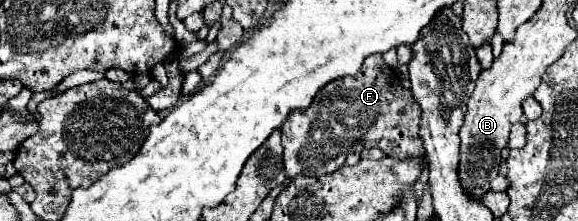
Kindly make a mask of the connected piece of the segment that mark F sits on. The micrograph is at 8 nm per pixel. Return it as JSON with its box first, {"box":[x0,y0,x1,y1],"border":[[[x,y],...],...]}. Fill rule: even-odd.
{"box":[281,54,423,178],"border":[[[381,54],[367,56],[363,62],[363,68],[359,70],[359,76],[343,76],[343,80],[333,80],[331,84],[323,86],[323,92],[315,96],[311,102],[311,108],[307,112],[291,112],[287,118],[287,126],[281,128],[283,148],[285,148],[285,172],[287,178],[295,178],[299,174],[307,176],[321,176],[331,174],[339,170],[351,152],[361,152],[365,148],[379,148],[387,156],[395,158],[411,158],[411,156],[423,156],[423,144],[417,134],[419,126],[419,106],[411,98],[411,92],[401,86],[399,76],[395,70],[391,70]]]}

